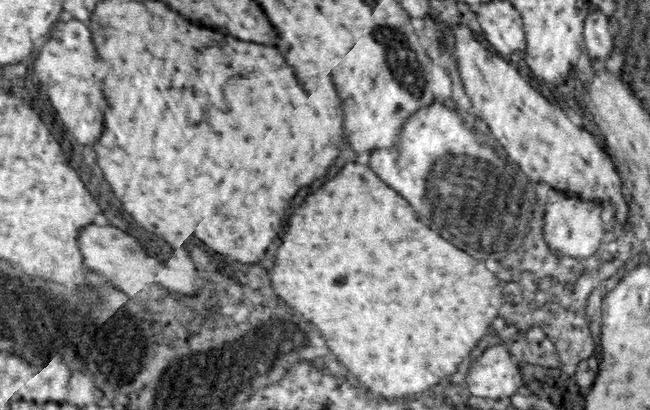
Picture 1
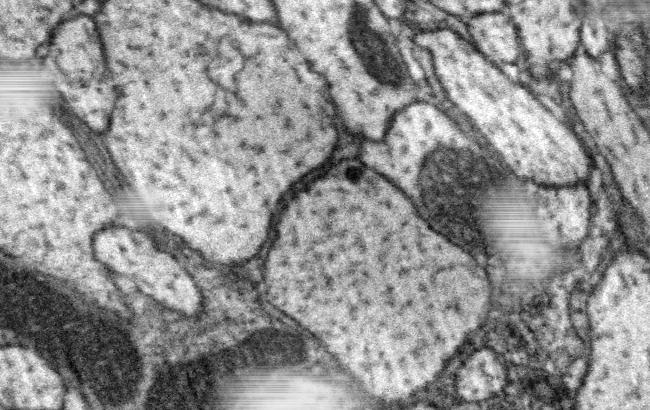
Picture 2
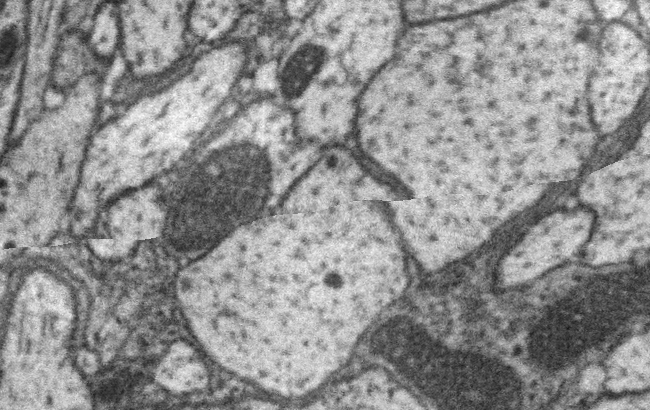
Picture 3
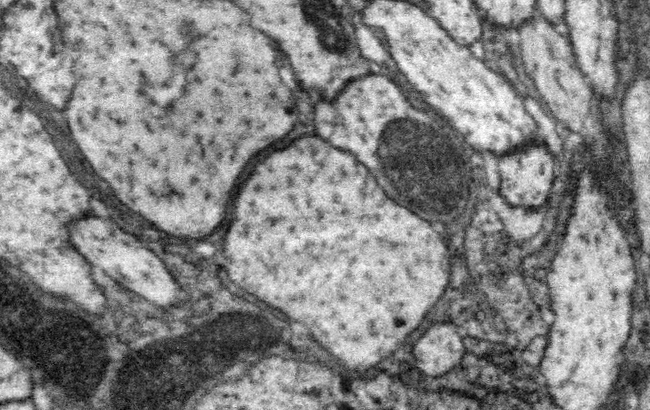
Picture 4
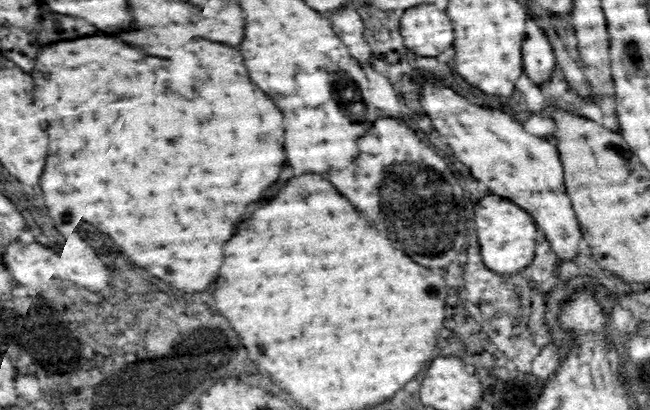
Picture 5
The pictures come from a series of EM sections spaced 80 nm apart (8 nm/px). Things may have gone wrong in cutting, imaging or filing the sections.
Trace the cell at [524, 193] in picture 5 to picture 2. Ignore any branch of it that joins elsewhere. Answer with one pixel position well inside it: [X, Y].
[534, 143]

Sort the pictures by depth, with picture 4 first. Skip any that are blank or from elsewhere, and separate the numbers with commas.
4, 2, 1, 3, 5

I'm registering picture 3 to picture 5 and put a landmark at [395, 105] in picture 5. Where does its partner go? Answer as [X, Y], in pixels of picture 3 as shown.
[250, 92]

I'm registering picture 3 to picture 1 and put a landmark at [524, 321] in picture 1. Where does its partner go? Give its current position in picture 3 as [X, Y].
[155, 312]

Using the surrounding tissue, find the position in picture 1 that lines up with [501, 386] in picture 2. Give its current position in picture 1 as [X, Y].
[509, 379]

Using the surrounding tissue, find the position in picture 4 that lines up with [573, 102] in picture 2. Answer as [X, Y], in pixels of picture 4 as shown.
[532, 78]

